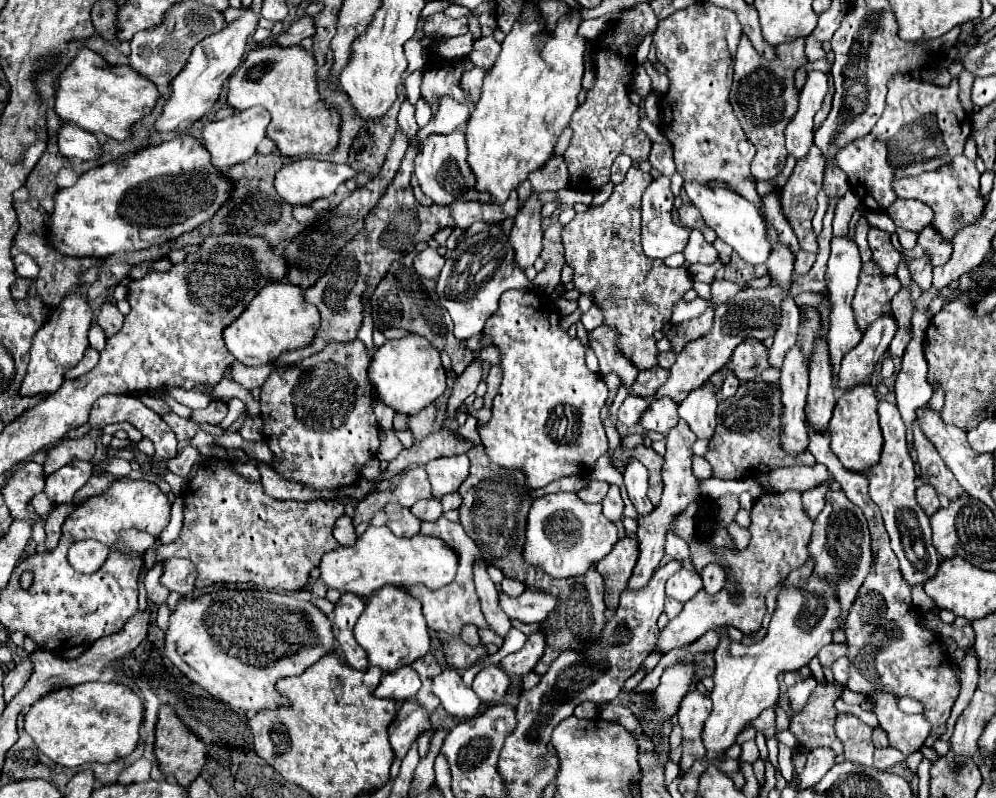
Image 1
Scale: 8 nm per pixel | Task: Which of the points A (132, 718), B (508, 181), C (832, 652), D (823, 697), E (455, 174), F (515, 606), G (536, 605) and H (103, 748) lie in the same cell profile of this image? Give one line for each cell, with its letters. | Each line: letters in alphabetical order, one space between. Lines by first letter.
A H
B
C
D
E
F G

